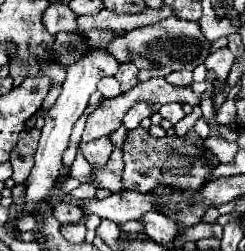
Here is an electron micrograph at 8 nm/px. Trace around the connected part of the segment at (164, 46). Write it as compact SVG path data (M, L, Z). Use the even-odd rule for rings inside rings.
M176 16L146 28L136 28L126 36L116 36L116 40L110 44L110 54L118 58L120 64L128 62L128 56L136 52L144 58L158 60L160 66L172 66L172 70L194 70L208 58L208 50L210 50L210 42L204 38L200 24Z

